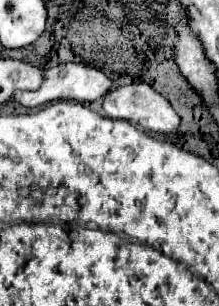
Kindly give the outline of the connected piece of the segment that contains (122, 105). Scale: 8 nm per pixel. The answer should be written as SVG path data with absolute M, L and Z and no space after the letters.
M147 83L111 89L103 97L103 109L111 119L127 119L155 133L171 133L179 127L179 115L171 103Z

